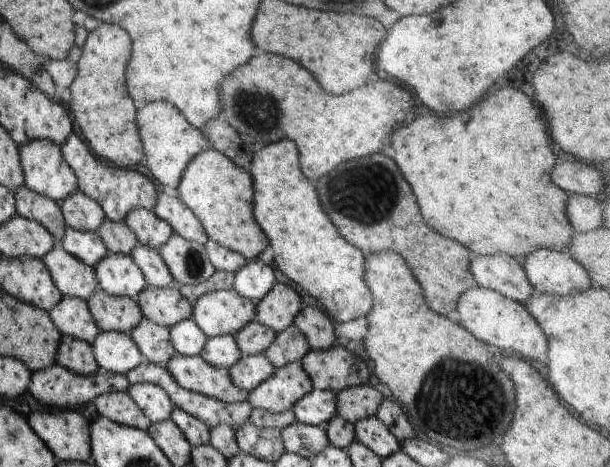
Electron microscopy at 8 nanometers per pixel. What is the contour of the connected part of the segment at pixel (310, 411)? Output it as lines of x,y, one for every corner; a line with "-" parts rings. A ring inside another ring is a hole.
313,389
300,398
291,410
303,424
324,426
337,416
337,394
330,390

